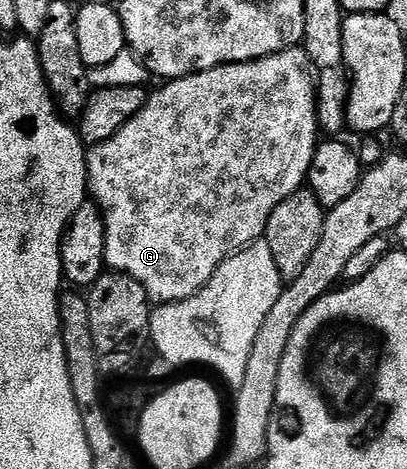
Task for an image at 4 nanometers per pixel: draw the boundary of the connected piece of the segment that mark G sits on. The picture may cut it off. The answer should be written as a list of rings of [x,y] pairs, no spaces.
[[[305,48],[282,49],[255,61],[241,61],[235,65],[212,67],[208,71],[176,77],[165,82],[163,89],[151,92],[136,116],[120,129],[118,134],[104,143],[93,146],[86,154],[88,193],[101,209],[106,219],[106,263],[113,272],[127,273],[148,291],[151,302],[173,305],[200,292],[216,275],[220,263],[224,263],[248,245],[253,245],[265,234],[268,219],[288,195],[303,188],[310,176],[310,164],[320,144],[318,128],[318,82],[314,63]]]

